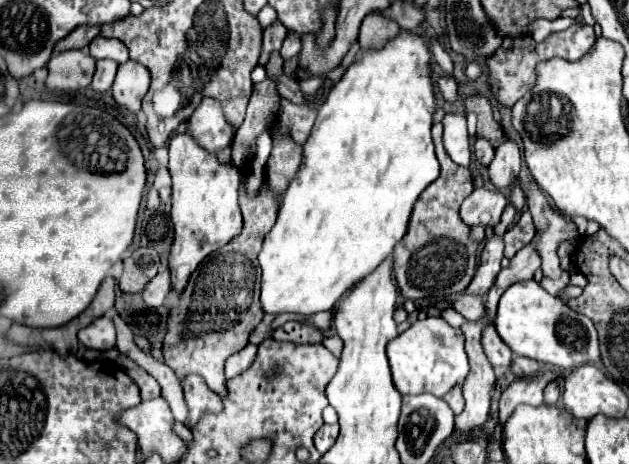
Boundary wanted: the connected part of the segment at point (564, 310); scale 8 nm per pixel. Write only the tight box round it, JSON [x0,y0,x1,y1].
[494,281,600,369]

